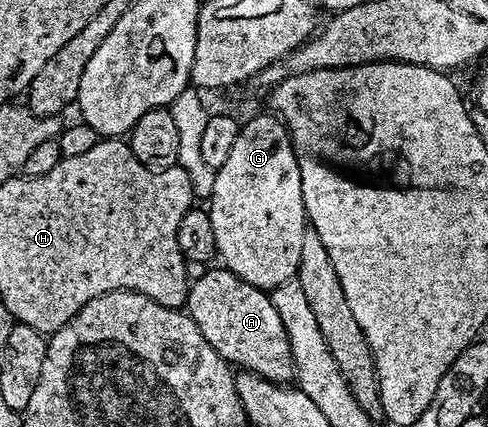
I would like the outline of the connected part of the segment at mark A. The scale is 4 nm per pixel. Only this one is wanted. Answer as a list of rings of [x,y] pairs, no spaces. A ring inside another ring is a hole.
[[[213,269],[202,270],[205,272],[194,283],[192,280],[187,291],[187,313],[195,321],[195,325],[199,325],[199,333],[203,333],[203,337],[219,353],[219,357],[223,357],[225,362],[234,368],[258,375],[272,383],[288,384],[292,374],[292,359],[285,330],[279,321],[279,315],[275,313],[275,305],[271,305],[268,294],[257,287],[247,285],[247,281],[243,281],[235,273],[224,269],[209,270]]]

